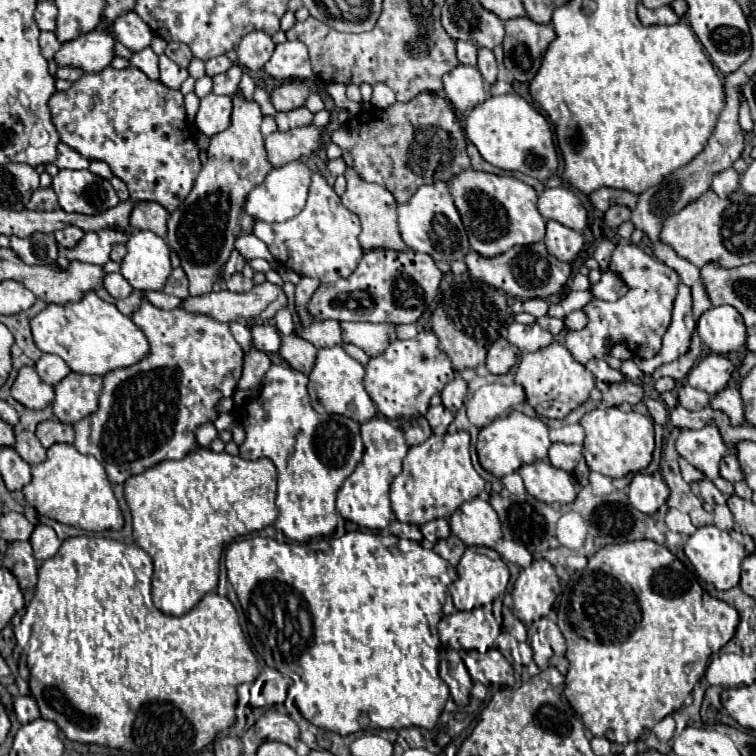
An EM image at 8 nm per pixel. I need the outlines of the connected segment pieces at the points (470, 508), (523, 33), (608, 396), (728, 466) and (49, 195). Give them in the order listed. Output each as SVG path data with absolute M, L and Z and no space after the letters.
M474 498L464 502L450 516L450 530L458 536L466 546L488 546L492 548L500 538L500 520L490 502L482 498Z
M512 18L506 22L504 36L504 66L518 82L530 82L538 68L544 50L556 38L550 24L536 24L530 18Z
M632 380L610 384L608 392L604 392L604 404L606 406L618 406L622 402L638 404L642 398L644 398L644 386L636 384Z
M726 454L724 460L720 462L720 476L726 478L728 482L738 482L744 478L740 464L738 464L738 458L734 454Z
M38 188L30 202L26 204L28 210L36 210L36 212L50 212L50 210L56 210L58 208L58 200L56 200L56 194L52 192L52 188Z

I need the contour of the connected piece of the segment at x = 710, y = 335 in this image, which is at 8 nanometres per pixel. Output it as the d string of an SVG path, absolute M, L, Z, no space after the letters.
M712 306L698 318L698 336L716 354L738 352L746 344L744 320L736 308Z

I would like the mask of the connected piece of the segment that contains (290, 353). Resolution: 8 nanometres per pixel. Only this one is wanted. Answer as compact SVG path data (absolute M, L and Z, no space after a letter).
M290 334L290 336L282 336L282 346L278 352L294 370L302 374L310 374L318 350L312 344L308 344L308 340Z

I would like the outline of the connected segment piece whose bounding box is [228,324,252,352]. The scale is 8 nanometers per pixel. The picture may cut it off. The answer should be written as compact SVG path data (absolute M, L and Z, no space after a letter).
M228 324L228 326L230 326L230 330L232 330L232 334L238 338L240 346L244 348L244 352L248 352L248 348L250 348L250 340L252 340L250 330L248 330L246 326L242 326L242 324Z

